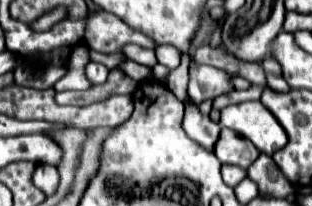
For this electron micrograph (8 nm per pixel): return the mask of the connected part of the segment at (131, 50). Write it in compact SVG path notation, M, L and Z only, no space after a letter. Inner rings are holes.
M125 44L125 46L123 46L123 54L125 54L127 59L149 66L150 68L153 68L157 64L155 52L142 48L137 44Z

